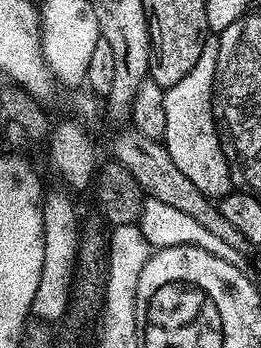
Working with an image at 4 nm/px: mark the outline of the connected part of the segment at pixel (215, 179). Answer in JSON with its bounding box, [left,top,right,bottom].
[161,34,233,201]

